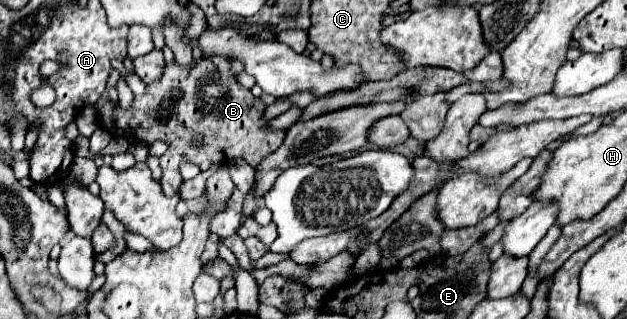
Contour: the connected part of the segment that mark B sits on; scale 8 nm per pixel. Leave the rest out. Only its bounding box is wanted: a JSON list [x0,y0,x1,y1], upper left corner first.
[98,55,286,197]

